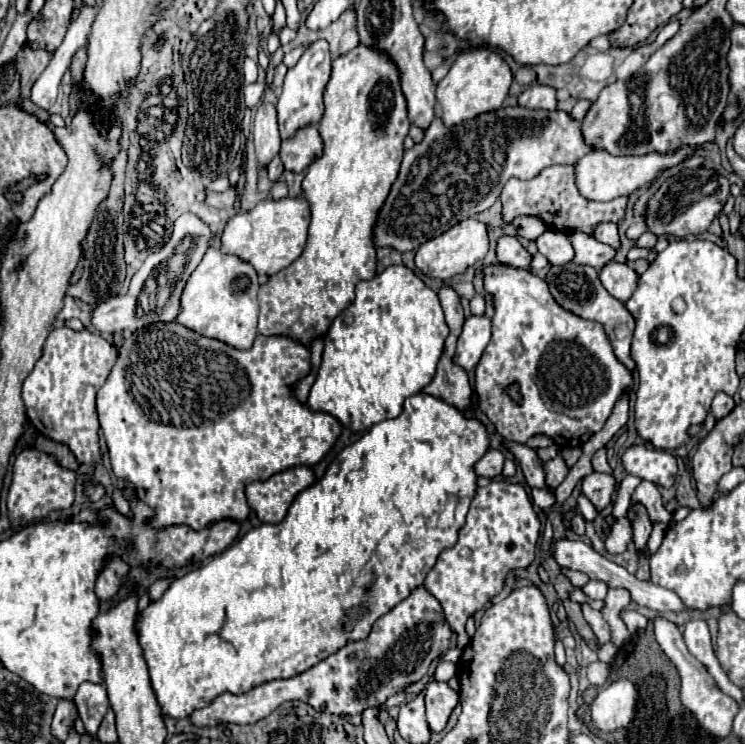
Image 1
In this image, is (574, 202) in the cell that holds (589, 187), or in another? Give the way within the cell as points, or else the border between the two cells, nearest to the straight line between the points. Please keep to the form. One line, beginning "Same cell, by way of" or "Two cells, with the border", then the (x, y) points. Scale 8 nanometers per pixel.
Two cells, with the border (574, 165), (576, 185), (582, 197), (585, 197), (590, 201), (599, 202), (612, 201), (612, 199), (617, 199), (621, 196), (628, 197)

